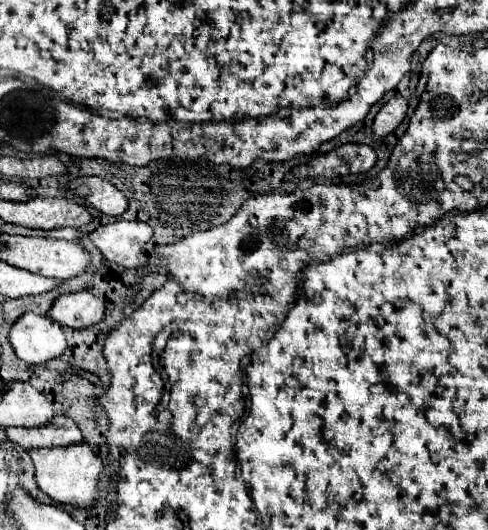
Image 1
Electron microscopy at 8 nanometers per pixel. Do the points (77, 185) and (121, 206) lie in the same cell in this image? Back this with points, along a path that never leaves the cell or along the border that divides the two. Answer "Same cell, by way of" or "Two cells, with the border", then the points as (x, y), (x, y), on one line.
Same cell, by way of (84, 182)

